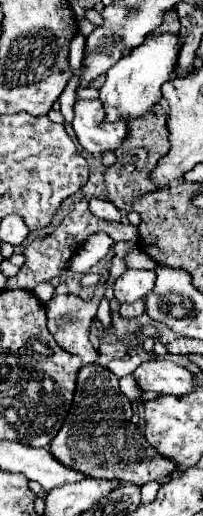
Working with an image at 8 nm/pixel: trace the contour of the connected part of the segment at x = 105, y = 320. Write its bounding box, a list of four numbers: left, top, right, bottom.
[96,296,111,337]

